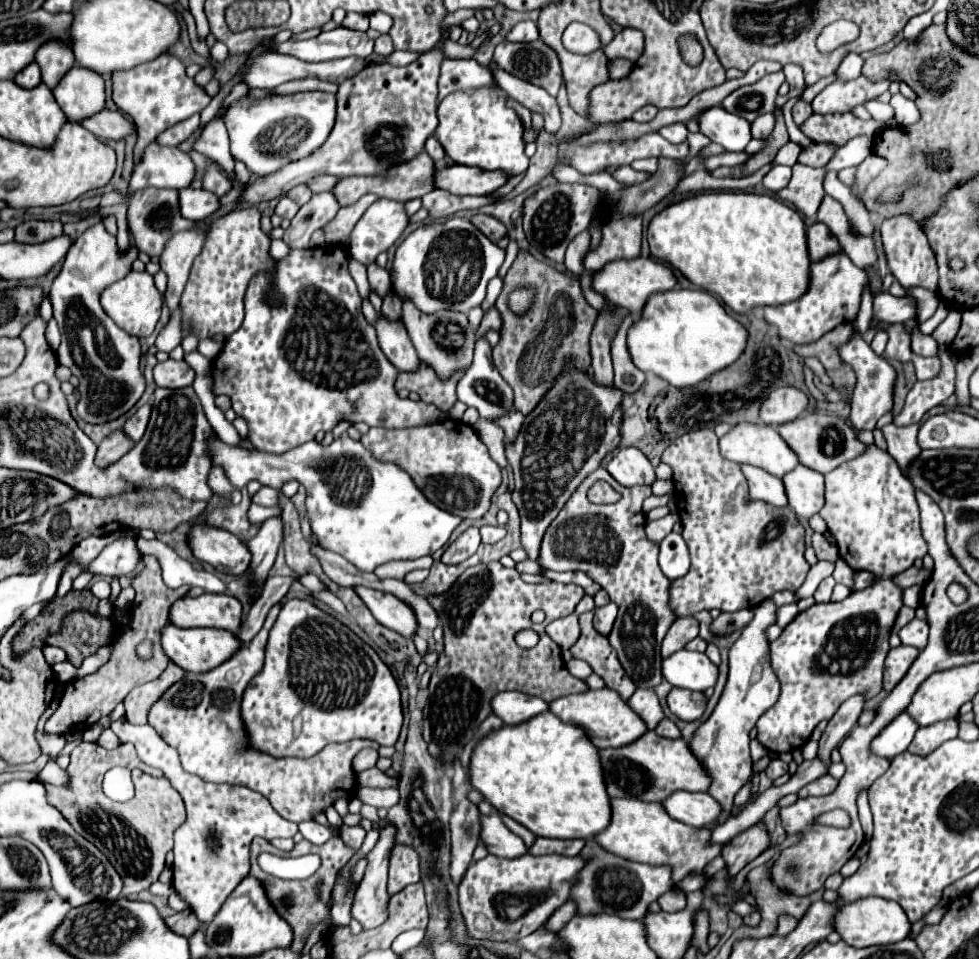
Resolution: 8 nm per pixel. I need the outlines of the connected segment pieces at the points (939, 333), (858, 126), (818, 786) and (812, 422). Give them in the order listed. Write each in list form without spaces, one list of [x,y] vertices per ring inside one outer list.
[[[951,310],[949,316],[941,322],[941,326],[935,330],[933,338],[935,338],[937,342],[953,342],[955,334],[957,334],[957,326],[959,326],[959,322],[961,322],[961,312]]]
[[[851,112],[843,114],[811,114],[803,124],[801,132],[813,142],[829,142],[833,146],[843,146],[847,140],[855,136],[869,136],[873,138],[883,128],[881,122],[875,120],[859,120]]]
[[[825,774],[825,776],[817,778],[815,782],[811,782],[809,786],[803,786],[803,788],[797,792],[797,796],[799,796],[799,798],[807,798],[807,796],[825,796],[825,794],[829,794],[835,786],[837,786],[837,780],[831,778],[829,774]]]
[[[817,410],[807,416],[801,416],[793,422],[781,424],[777,428],[777,432],[787,442],[787,446],[797,454],[799,464],[803,464],[815,472],[821,472],[821,474],[829,474],[837,466],[841,466],[847,460],[857,458],[857,454],[863,454],[863,450],[865,450],[865,444],[855,438],[853,430],[849,430],[849,426],[845,424],[843,418],[823,414]]]

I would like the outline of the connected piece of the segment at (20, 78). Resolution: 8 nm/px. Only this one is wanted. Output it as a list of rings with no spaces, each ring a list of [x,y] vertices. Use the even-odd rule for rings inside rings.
[[[31,62],[29,66],[25,66],[17,76],[15,76],[15,82],[23,88],[35,88],[39,82],[41,82],[41,72],[39,72],[39,66],[35,62]]]

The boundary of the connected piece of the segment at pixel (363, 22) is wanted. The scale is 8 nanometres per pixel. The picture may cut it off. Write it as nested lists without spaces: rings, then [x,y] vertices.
[[[347,12],[343,24],[349,30],[359,30],[359,32],[367,32],[369,30],[369,16],[367,14],[357,14],[357,12]]]

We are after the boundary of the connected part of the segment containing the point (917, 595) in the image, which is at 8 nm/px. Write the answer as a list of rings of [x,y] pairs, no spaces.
[[[919,586],[907,588],[905,594],[903,594],[903,602],[905,602],[905,606],[909,606],[909,608],[921,606],[921,588],[919,588]]]

